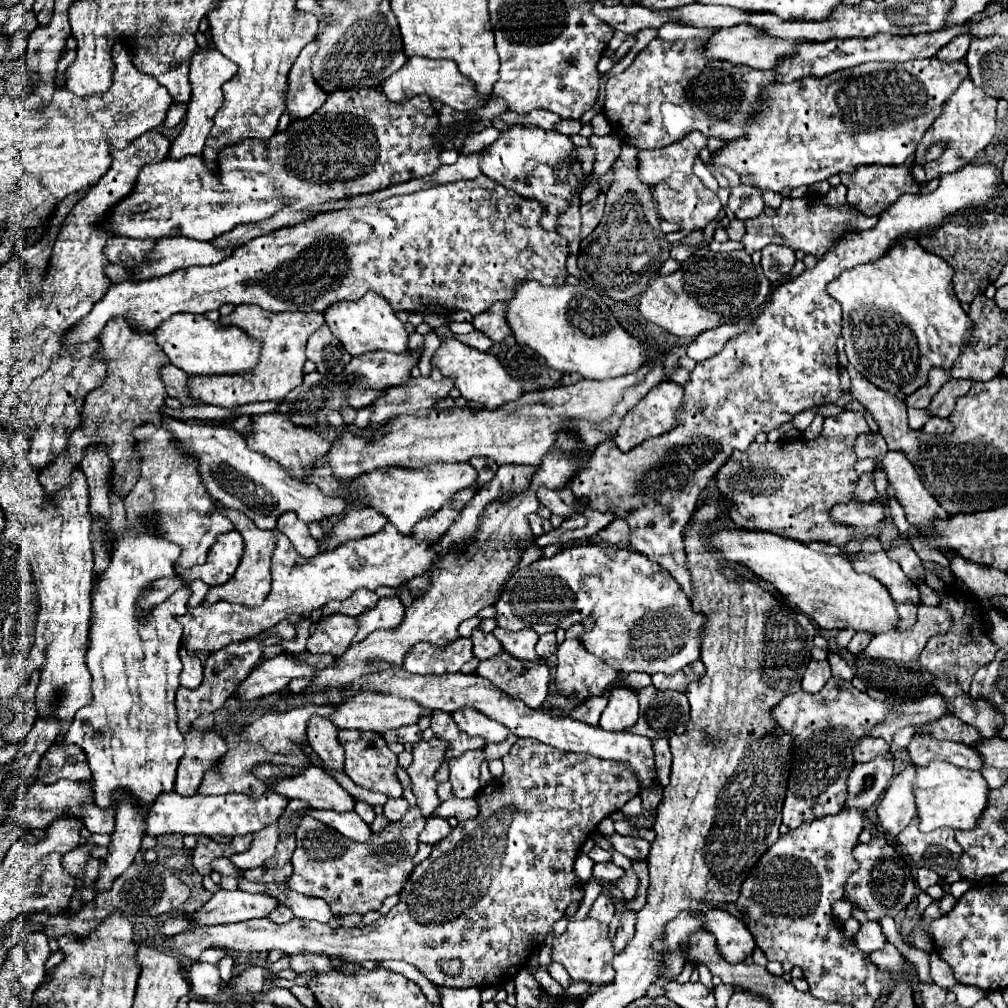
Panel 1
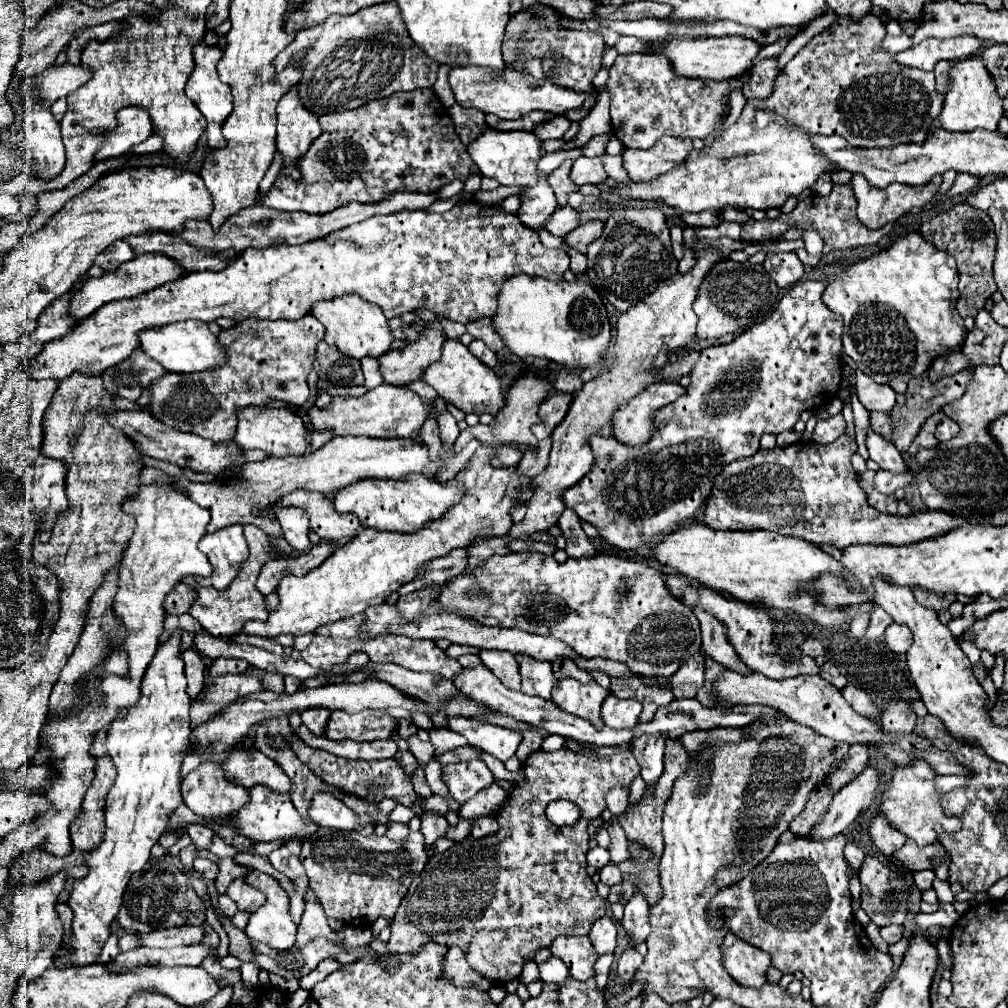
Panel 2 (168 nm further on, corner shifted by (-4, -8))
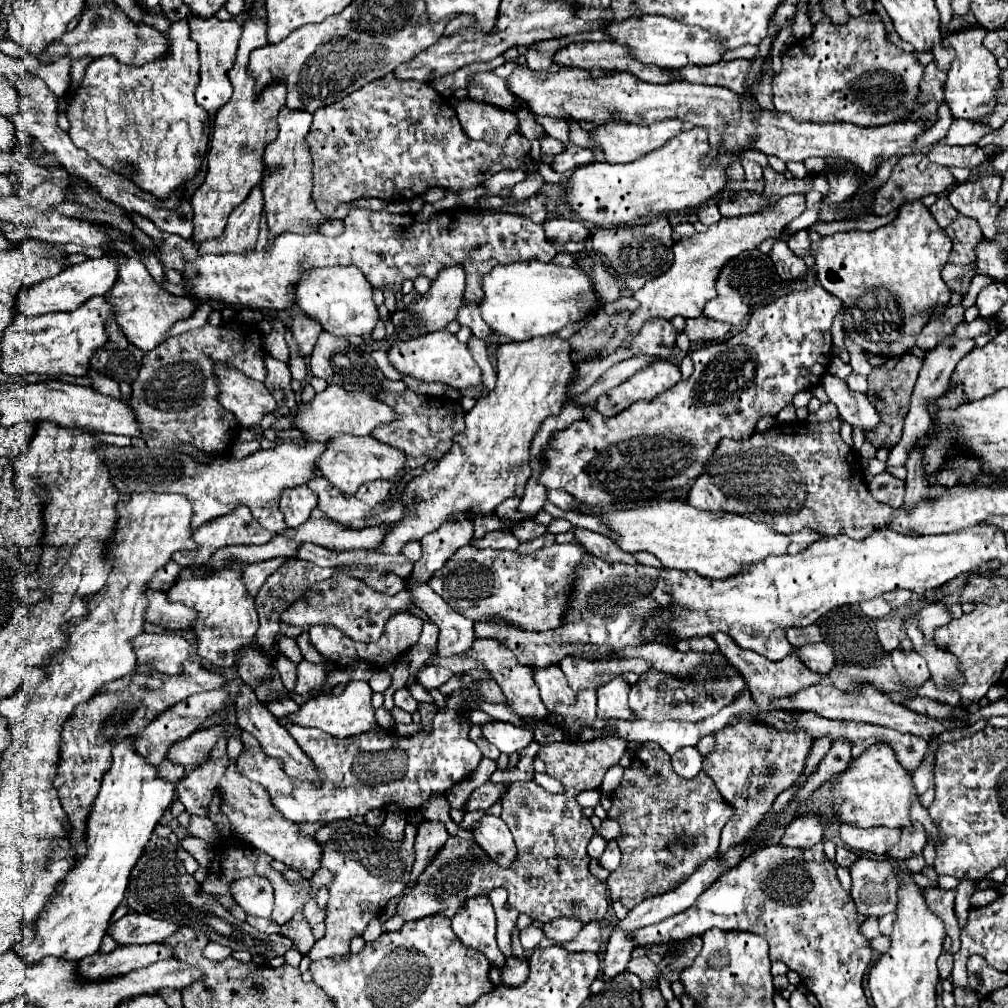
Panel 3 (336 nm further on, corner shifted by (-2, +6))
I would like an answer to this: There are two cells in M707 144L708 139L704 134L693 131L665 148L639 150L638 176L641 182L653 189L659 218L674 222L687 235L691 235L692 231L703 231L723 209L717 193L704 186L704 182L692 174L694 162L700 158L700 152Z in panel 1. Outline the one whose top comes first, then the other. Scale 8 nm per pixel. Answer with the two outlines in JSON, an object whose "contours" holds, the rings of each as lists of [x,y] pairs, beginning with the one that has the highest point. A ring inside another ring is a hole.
{"contours":[[[[693,131],[684,136],[684,139],[665,146],[665,148],[639,150],[637,171],[641,182],[654,187],[656,184],[667,180],[669,176],[675,175],[675,173],[691,174],[694,162],[700,158],[700,152],[703,148],[706,148],[707,144],[708,139],[704,134]]],[[[675,173],[656,184],[653,189],[653,199],[657,205],[657,212],[661,220],[674,222],[684,230],[687,235],[692,231],[703,231],[718,216],[722,204],[718,199],[717,193],[704,186],[704,182],[694,174]]]]}

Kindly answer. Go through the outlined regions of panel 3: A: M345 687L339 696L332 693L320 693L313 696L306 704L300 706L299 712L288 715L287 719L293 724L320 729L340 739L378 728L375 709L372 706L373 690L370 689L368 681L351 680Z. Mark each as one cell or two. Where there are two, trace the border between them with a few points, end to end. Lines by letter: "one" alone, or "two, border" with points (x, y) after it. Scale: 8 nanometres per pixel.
A: one

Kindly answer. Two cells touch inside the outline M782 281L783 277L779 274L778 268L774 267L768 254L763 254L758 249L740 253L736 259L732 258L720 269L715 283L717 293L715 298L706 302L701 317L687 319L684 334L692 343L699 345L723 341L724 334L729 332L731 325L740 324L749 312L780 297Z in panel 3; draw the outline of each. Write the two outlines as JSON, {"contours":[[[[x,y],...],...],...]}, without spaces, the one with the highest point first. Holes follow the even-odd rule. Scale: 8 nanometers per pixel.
{"contours":[[[[749,250],[740,253],[738,257],[729,260],[725,266],[720,269],[715,283],[716,296],[712,298],[703,308],[703,317],[714,321],[720,321],[731,325],[740,324],[749,312],[759,306],[769,304],[778,299],[782,294],[783,277],[774,267],[774,263],[760,250]]],[[[701,316],[696,319],[687,319],[683,329],[684,334],[697,344],[718,343],[723,341],[724,334],[731,329],[731,324],[705,319]]]]}

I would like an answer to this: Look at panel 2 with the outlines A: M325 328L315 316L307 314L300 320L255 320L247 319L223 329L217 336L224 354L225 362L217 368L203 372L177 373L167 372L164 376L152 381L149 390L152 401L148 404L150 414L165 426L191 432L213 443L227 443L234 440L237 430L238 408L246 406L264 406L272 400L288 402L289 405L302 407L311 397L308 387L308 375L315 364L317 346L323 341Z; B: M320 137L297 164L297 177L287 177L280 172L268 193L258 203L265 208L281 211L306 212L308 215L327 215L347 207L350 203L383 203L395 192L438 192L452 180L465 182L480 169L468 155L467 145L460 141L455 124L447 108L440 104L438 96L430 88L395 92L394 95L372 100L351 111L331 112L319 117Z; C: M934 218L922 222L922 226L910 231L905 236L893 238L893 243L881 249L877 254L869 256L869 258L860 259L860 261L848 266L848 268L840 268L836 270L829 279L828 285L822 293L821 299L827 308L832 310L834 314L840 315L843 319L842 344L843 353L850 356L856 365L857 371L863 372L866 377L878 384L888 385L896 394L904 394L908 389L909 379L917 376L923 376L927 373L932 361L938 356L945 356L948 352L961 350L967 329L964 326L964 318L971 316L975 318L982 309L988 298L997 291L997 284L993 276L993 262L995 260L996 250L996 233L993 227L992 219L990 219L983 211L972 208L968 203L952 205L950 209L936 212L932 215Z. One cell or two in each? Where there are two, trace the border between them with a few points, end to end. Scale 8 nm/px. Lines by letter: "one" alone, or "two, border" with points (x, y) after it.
A: one
B: one
C: two, border (918, 229), (935, 247), (947, 251), (955, 260), (958, 273), (955, 307), (963, 319)

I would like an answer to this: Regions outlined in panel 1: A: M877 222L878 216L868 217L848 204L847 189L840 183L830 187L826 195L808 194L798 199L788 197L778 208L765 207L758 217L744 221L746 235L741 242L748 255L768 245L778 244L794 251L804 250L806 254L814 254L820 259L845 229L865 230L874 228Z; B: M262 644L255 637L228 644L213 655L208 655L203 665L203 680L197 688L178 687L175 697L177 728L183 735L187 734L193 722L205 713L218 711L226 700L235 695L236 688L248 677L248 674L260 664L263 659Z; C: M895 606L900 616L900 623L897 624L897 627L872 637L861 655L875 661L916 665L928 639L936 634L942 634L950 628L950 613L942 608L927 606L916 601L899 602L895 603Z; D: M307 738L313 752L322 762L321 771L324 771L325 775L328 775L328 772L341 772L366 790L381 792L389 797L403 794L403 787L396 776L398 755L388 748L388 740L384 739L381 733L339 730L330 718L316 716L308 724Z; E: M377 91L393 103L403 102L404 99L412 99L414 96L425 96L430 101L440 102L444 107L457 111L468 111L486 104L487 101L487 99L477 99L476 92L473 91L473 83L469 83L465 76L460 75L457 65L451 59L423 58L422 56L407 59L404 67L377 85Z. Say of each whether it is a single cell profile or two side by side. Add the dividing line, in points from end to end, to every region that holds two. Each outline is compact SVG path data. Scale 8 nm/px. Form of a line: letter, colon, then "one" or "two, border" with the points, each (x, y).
A: one
B: one
C: two, border (919, 603), (914, 623), (905, 629), (896, 627)
D: two, border (339, 730), (338, 740), (344, 751), (343, 772)
E: one

